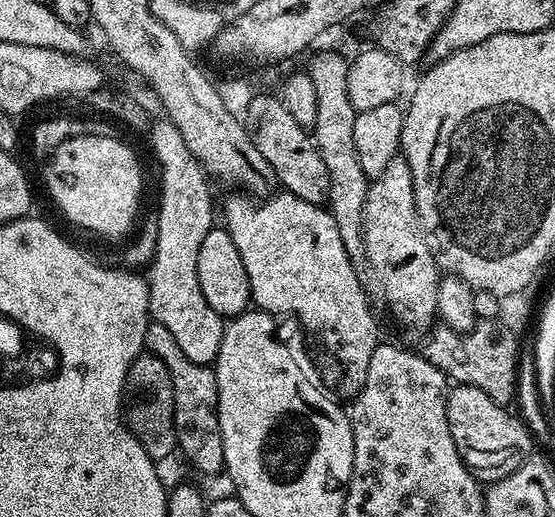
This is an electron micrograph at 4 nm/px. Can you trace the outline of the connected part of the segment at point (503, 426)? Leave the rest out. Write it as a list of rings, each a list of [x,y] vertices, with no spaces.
[[[459,383],[446,393],[448,429],[452,429],[452,441],[475,479],[489,485],[511,475],[532,454],[532,436],[522,419],[503,404],[492,401],[488,393],[476,389],[476,385]]]

